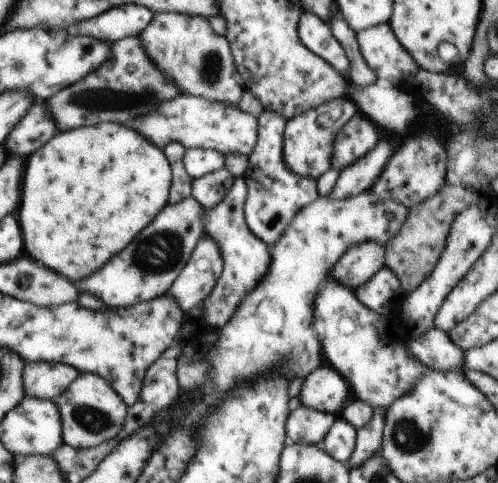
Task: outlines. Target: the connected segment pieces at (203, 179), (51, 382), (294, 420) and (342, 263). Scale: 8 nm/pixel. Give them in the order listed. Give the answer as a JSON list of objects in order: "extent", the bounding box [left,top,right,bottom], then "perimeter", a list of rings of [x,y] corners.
[{"extent":[191,168,235,209],"perimeter":[[[226,168],[211,172],[194,179],[191,182],[191,196],[194,197],[204,209],[213,209],[220,204],[232,188],[235,176]]]},{"extent":[23,361,79,400],"perimeter":[[[36,361],[26,363],[23,387],[26,396],[55,400],[78,378],[79,370],[64,363]]]},{"extent":[285,408,339,445],"perimeter":[[[296,408],[289,414],[285,429],[289,442],[303,445],[321,445],[326,434],[339,417],[309,408]]]},{"extent":[331,241,385,291],"perimeter":[[[368,241],[342,255],[331,274],[341,285],[355,291],[385,265],[385,248],[375,241]]]}]

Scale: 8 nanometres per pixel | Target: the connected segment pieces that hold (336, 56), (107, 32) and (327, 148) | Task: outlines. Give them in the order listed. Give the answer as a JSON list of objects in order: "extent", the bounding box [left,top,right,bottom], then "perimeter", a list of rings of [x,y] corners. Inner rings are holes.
[{"extent":[298,10,348,74],"perimeter":[[[304,10],[299,18],[298,32],[302,44],[314,54],[330,62],[340,74],[348,74],[348,58],[338,40],[334,40],[330,24],[313,12]]]},{"extent":[68,4,154,43],"perimeter":[[[135,4],[120,5],[92,20],[70,26],[68,32],[72,36],[90,36],[105,43],[113,43],[123,38],[138,37],[150,24],[152,16],[154,14],[146,7]]]},{"extent":[282,100,356,178],"perimeter":[[[332,100],[320,108],[314,108],[302,116],[286,121],[283,132],[282,158],[291,173],[304,178],[320,178],[330,170],[332,142],[336,132],[356,114],[356,108],[350,100]]]}]

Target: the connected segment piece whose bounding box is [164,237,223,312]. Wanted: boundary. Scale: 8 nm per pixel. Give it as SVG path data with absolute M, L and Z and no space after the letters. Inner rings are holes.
M208 237L199 240L189 261L164 295L180 303L182 311L189 312L214 290L223 273L220 247Z

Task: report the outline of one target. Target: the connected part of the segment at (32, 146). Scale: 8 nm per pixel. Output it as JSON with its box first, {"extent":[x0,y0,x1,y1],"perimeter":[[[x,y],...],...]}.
{"extent":[2,104,56,158],"perimeter":[[[36,104],[30,114],[20,120],[20,124],[10,131],[2,144],[8,156],[28,158],[56,134],[56,126],[48,112],[45,106]]]}

